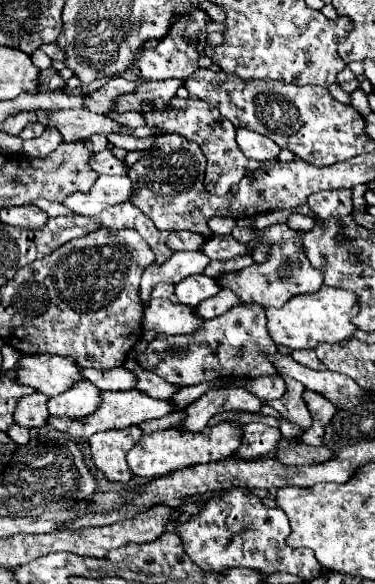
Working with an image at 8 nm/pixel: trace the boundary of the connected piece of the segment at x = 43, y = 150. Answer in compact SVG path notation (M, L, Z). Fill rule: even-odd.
M47 126L45 132L43 132L39 138L23 142L23 154L25 154L25 156L33 156L33 158L45 158L45 156L51 154L61 142L63 142L61 132L57 132L57 128L53 128L53 126Z

